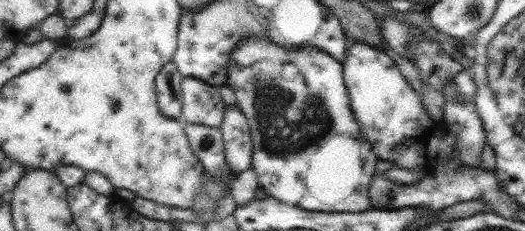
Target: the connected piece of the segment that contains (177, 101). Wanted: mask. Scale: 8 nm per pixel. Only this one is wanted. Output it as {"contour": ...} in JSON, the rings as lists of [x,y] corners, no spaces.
{"contour":[[[173,61],[165,63],[159,75],[155,77],[155,91],[157,91],[157,105],[159,111],[167,119],[179,119],[183,107],[183,89],[181,89],[181,73]]]}

